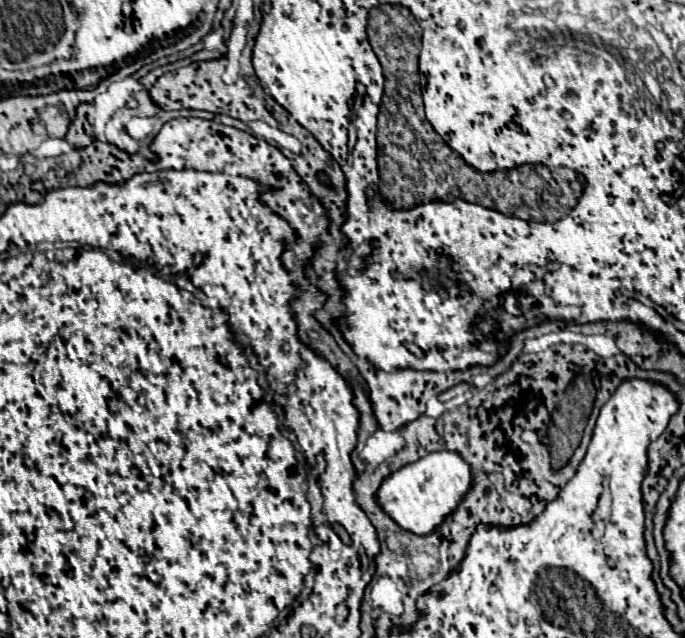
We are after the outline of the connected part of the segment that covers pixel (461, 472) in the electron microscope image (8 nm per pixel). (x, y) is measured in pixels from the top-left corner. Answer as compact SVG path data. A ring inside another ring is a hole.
M440 450L390 474L378 490L378 502L404 530L426 536L458 510L460 502L470 492L472 482L472 468L462 458L462 454Z

